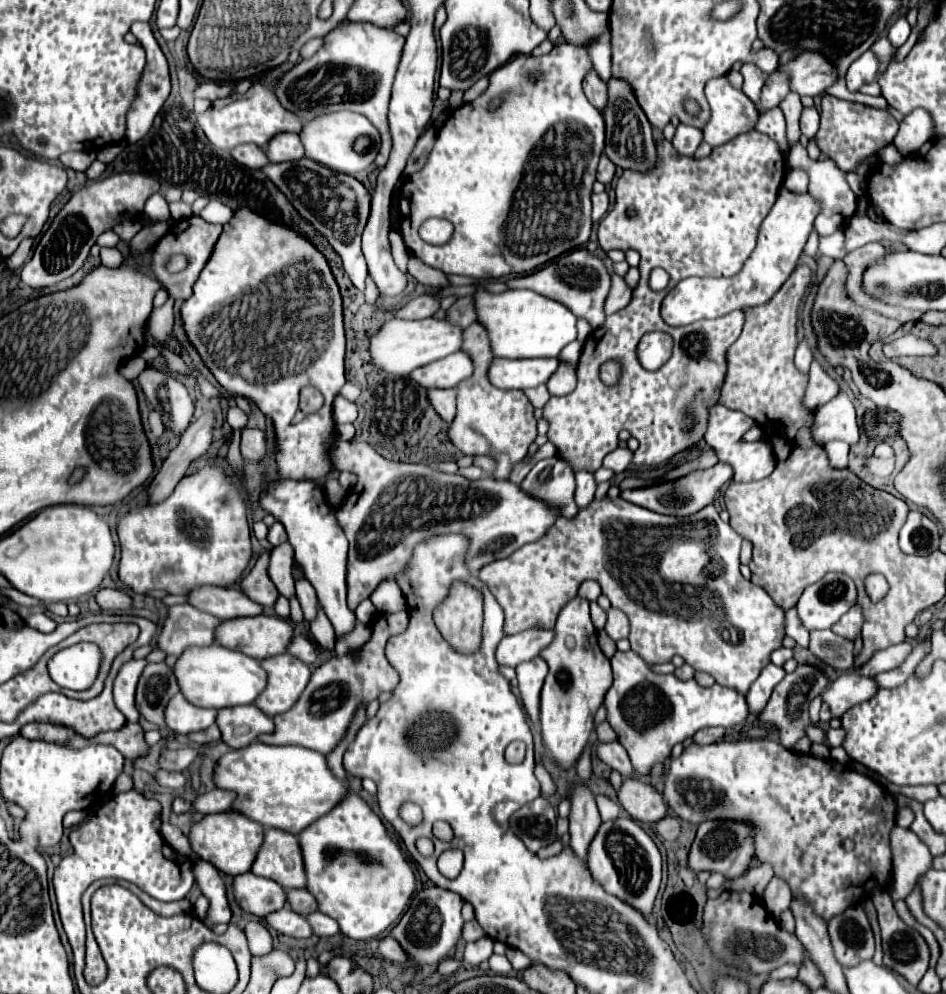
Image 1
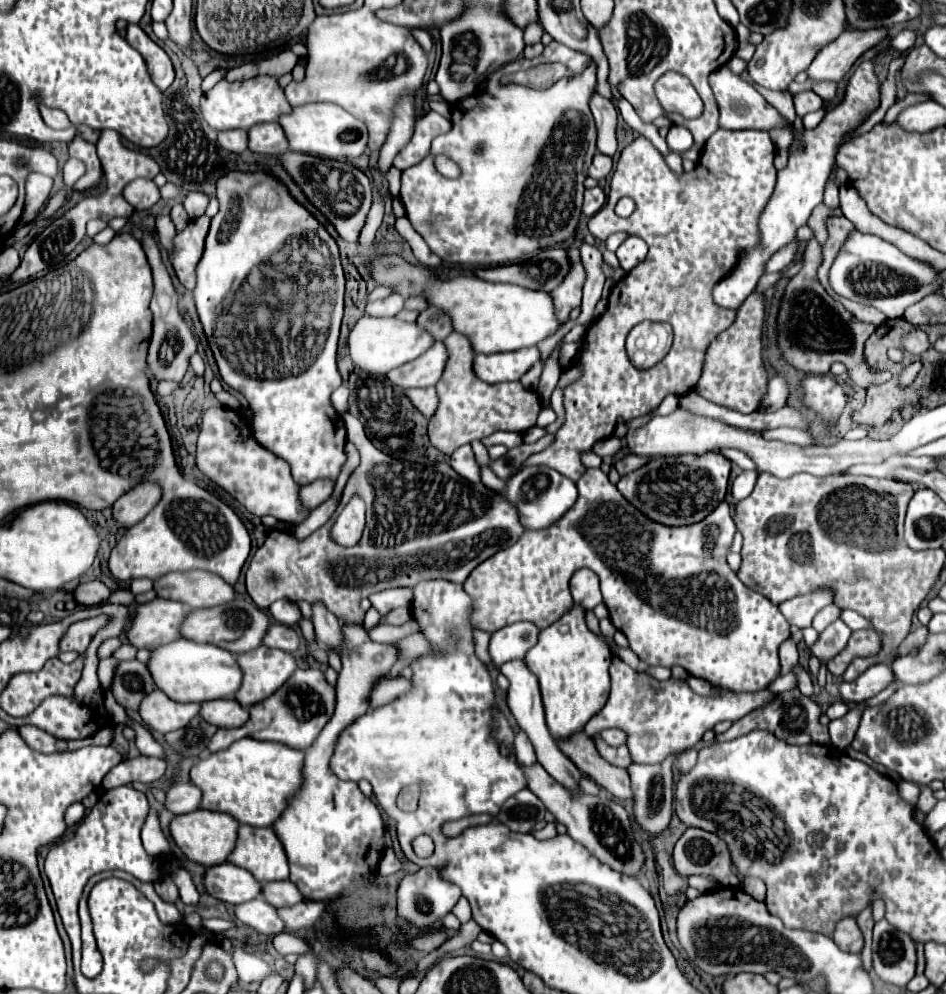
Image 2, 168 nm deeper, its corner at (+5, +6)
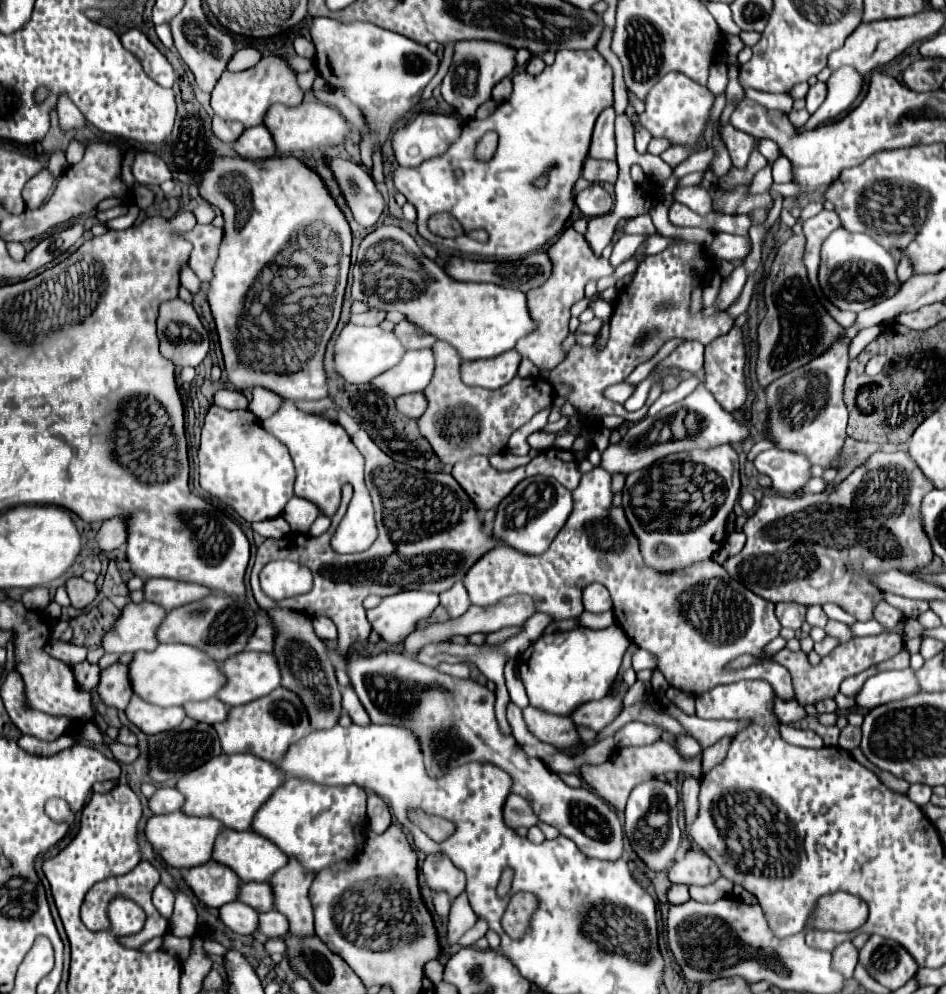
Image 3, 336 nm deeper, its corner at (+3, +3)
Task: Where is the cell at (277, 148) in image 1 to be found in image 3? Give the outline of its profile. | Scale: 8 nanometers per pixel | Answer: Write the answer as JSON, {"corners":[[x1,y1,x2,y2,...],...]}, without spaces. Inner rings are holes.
{"corners":[[263,124,255,128,245,128,243,136,235,140,233,148,241,158,251,158,251,160,275,156,275,142]]}

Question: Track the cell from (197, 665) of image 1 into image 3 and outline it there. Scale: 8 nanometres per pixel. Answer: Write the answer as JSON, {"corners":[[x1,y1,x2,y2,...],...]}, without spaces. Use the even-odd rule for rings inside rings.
{"corners":[[159,644,155,652,137,652,129,662,131,688,135,694,155,706,183,706,191,700,207,700,217,694,225,684,225,676,219,672,219,664,205,652,185,644]]}

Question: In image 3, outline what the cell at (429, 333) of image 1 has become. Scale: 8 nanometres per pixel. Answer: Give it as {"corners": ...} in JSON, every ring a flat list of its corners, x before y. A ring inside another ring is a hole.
{"corners":[[347,324,335,340,333,364,335,364,337,374,343,380,347,380,351,384,365,384,365,382,371,382,377,374,399,364,403,354,405,354,405,348,401,346,401,342,397,340,397,336,393,332,385,332,379,326]]}

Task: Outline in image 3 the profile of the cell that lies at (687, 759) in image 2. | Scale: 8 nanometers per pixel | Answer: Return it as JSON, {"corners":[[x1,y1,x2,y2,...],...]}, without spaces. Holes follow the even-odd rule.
{"corners":[[687,778,681,786,681,802,685,808,685,822,691,824,699,810,699,780]]}

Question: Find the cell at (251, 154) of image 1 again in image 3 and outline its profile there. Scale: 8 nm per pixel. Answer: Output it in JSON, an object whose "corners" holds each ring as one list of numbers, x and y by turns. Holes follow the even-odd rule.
{"corners":[[213,116,213,132,219,140,223,142,233,142,239,138,239,134,243,132,243,124,239,122,227,122,227,120,219,120,219,116]]}

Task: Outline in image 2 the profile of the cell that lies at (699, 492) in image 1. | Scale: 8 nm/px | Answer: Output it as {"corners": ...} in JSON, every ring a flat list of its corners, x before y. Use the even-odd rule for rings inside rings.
{"corners":[[705,453,705,455,681,455,681,457,659,457,641,469,619,479,617,489,623,497,633,503,641,513,649,519,663,525,689,525,705,519,719,501,723,501,727,491,727,481,731,473,731,461,721,453],[687,487,695,491,685,491],[703,489,703,491,697,491]]}

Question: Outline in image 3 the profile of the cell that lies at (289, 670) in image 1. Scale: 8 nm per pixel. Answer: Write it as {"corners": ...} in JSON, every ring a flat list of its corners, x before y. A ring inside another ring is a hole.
{"corners":[[239,652,229,656,219,668,227,676,227,684,219,688,219,700,227,706,241,706,267,696,281,684,281,672,273,654]]}

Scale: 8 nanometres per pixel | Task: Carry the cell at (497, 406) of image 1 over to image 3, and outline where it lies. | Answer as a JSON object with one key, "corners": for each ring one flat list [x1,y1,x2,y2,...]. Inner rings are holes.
{"corners":[[435,342,431,350,435,356,435,372,431,384,427,384,427,388,423,390,423,396,427,398,427,410,417,420,417,426,421,436,427,438,443,464,453,466,459,460,471,458,471,454,493,456,507,450,509,436,525,422,529,422,537,412,553,404,555,390,543,376,515,376,507,386,499,390,471,388,459,378,461,358,451,344],[463,424,471,424,473,430,465,432]]}

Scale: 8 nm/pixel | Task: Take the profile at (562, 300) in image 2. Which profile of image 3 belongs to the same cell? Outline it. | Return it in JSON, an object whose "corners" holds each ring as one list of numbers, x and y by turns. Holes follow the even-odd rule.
{"corners":[[567,226,561,236,557,238,557,242,547,250,547,256,551,256,551,264,555,264,555,272,551,272,551,280,547,280,547,284,541,284,539,288,527,292,527,306,531,312,531,318,535,320,535,332,531,332,531,336,525,336,523,340,519,340,519,344,515,346,517,352,525,358,529,358,541,372,543,370,553,370,555,366,559,366,565,360,565,352,563,352,563,340,569,334,569,310,575,302,579,302,585,296,585,284,595,278,603,278,609,276,613,272,609,260,599,258,593,254,593,250,589,248,587,240,583,238,583,234,575,232,571,226]]}

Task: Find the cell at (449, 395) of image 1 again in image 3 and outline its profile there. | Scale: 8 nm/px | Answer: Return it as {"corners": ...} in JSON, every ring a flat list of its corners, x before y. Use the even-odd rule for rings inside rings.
{"corners":[[415,392,415,394,395,398,395,406,403,416,417,420,427,408,427,400,425,400,425,396,421,392]]}

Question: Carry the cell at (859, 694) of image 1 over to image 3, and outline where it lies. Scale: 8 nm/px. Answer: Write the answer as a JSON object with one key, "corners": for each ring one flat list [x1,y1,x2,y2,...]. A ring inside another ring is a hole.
{"corners":[[905,668,905,670,875,674,865,682,863,690,857,694,855,700,857,700,857,706,871,710,885,702,903,700,919,692,921,688,919,688,919,682,915,680,915,672,911,668]]}

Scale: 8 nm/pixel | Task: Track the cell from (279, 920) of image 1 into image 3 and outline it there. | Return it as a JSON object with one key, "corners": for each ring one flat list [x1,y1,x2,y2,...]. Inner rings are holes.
{"corners":[[239,900,223,904,223,908,219,908,219,918,237,934,253,934,257,930,257,912]]}

